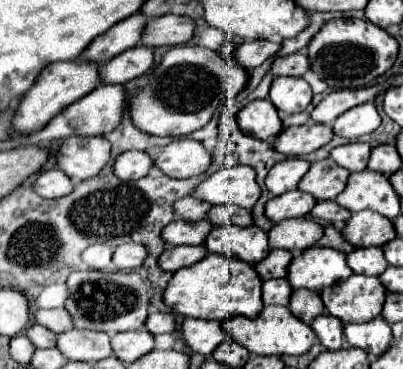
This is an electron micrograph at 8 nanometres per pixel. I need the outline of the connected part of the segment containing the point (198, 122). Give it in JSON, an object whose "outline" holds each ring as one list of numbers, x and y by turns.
{"outline":[[174,46,160,64,146,76,146,84,140,86,128,102,130,118,134,126,152,136,184,136,190,134,212,118,218,102,234,98,246,86,248,74,242,66,228,62,220,52,200,46]]}

